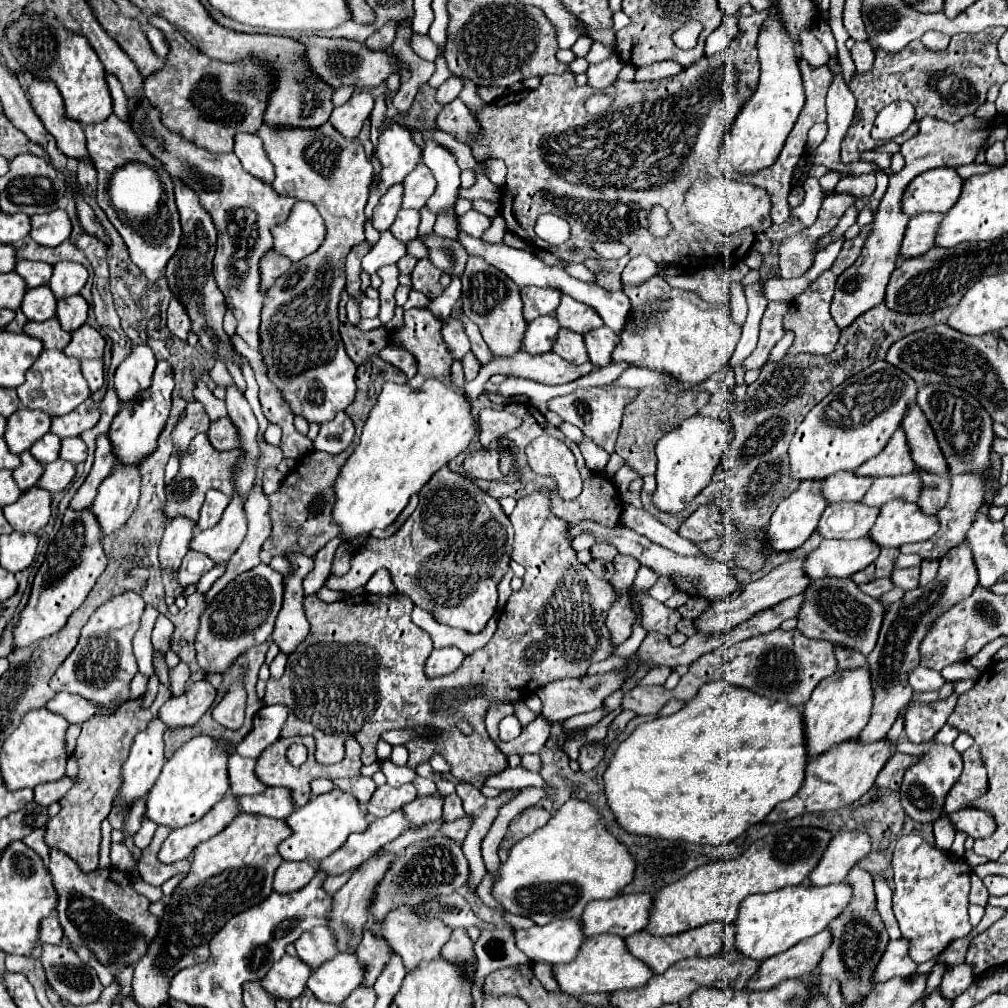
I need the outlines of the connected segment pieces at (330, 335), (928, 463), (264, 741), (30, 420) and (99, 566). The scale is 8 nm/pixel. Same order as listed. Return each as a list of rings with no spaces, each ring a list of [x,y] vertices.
[[[262,124],[258,136],[264,140],[264,148],[268,158],[276,168],[274,190],[280,196],[292,196],[296,200],[312,202],[320,216],[324,218],[326,238],[316,252],[306,256],[304,260],[292,264],[286,274],[282,274],[266,292],[264,306],[262,306],[262,320],[260,320],[260,354],[268,368],[270,382],[282,392],[284,400],[288,402],[294,416],[302,416],[308,422],[328,422],[336,412],[344,410],[356,394],[354,374],[356,364],[352,364],[350,356],[344,350],[344,342],[338,334],[338,302],[344,290],[344,260],[352,246],[364,242],[364,206],[368,200],[368,184],[372,182],[374,168],[364,154],[364,148],[358,140],[344,140],[340,132],[332,128],[332,124],[324,124],[316,130],[296,130],[282,128],[272,130]]]
[[[916,402],[908,406],[908,412],[906,412],[900,428],[906,434],[914,464],[918,464],[920,468],[924,468],[926,472],[932,472],[936,476],[946,476],[948,466],[944,464],[944,454],[940,452],[934,432]]]
[[[284,704],[260,708],[254,716],[252,730],[238,744],[236,752],[240,752],[240,756],[248,756],[256,760],[264,748],[268,748],[280,738],[280,728],[286,720],[286,714],[288,714],[288,708],[284,708]]]
[[[20,408],[8,418],[4,440],[12,454],[30,450],[30,446],[40,440],[50,430],[50,416],[42,410]]]
[[[68,508],[62,528],[56,534],[56,540],[50,542],[46,558],[34,576],[28,604],[20,612],[18,624],[14,626],[14,648],[32,646],[34,642],[60,632],[68,622],[68,616],[82,606],[104,568],[106,556],[92,512],[72,512]]]

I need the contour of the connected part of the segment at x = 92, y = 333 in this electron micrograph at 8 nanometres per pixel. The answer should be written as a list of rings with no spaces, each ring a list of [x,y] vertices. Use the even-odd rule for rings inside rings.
[[[82,324],[78,330],[72,332],[72,340],[64,348],[64,354],[66,356],[74,356],[78,360],[102,358],[104,346],[106,346],[104,336],[96,328],[88,326],[88,324]]]

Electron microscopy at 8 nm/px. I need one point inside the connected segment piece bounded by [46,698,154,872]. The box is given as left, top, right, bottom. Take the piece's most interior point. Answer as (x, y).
(104, 742)

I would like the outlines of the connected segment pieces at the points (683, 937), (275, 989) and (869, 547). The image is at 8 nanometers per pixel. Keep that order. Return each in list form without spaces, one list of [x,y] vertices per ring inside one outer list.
[[[710,922],[710,924],[698,926],[694,930],[686,930],[682,934],[666,936],[666,938],[654,938],[654,936],[648,936],[646,932],[636,932],[632,936],[628,936],[624,942],[632,956],[642,960],[654,974],[662,974],[672,964],[676,964],[684,958],[692,958],[692,956],[706,958],[706,956],[720,954],[720,950],[724,948],[724,922]]]
[[[284,954],[280,960],[274,962],[274,966],[260,980],[260,984],[274,1000],[292,1000],[302,994],[310,974],[312,968],[308,968],[308,964],[304,964],[296,956]]]
[[[822,540],[822,544],[806,556],[804,576],[810,582],[820,578],[850,578],[852,574],[864,570],[880,554],[880,548],[868,540]]]

